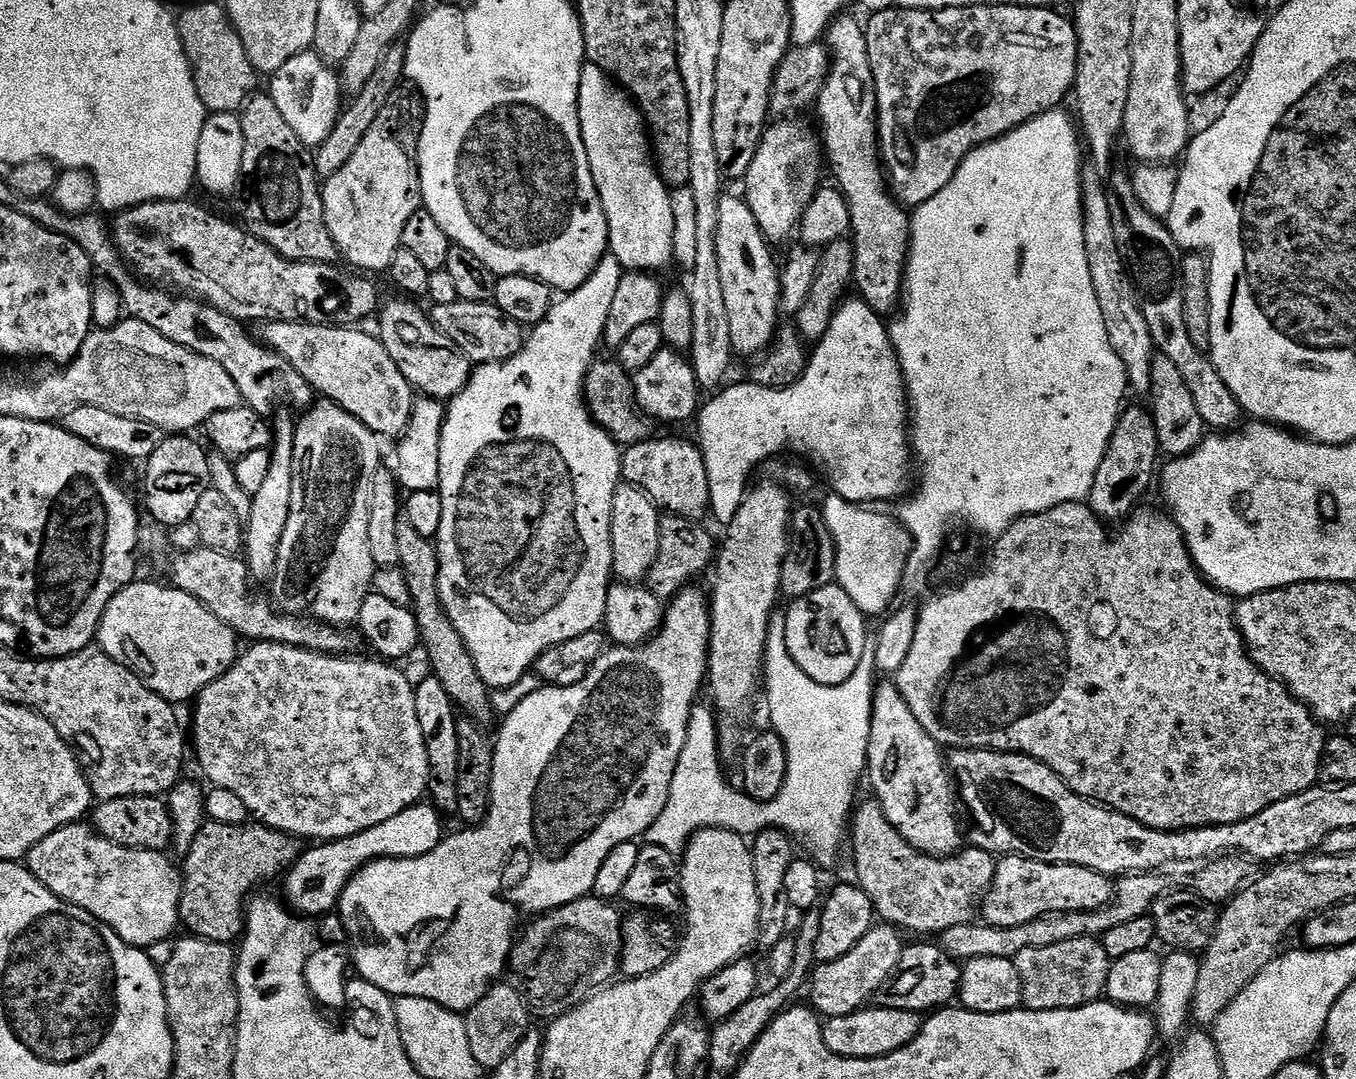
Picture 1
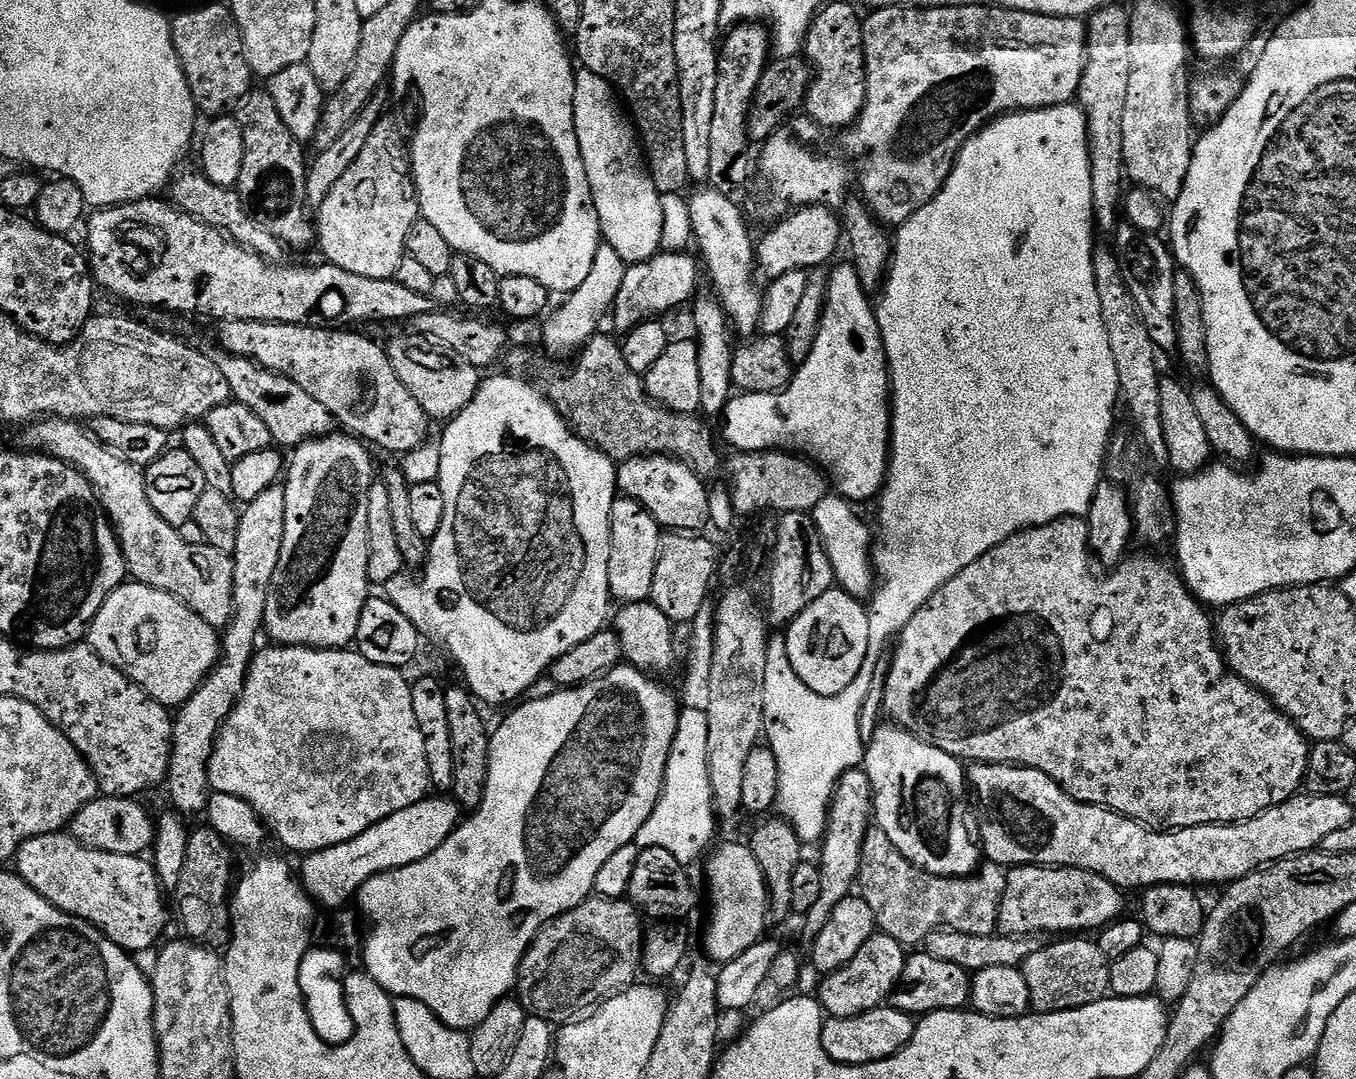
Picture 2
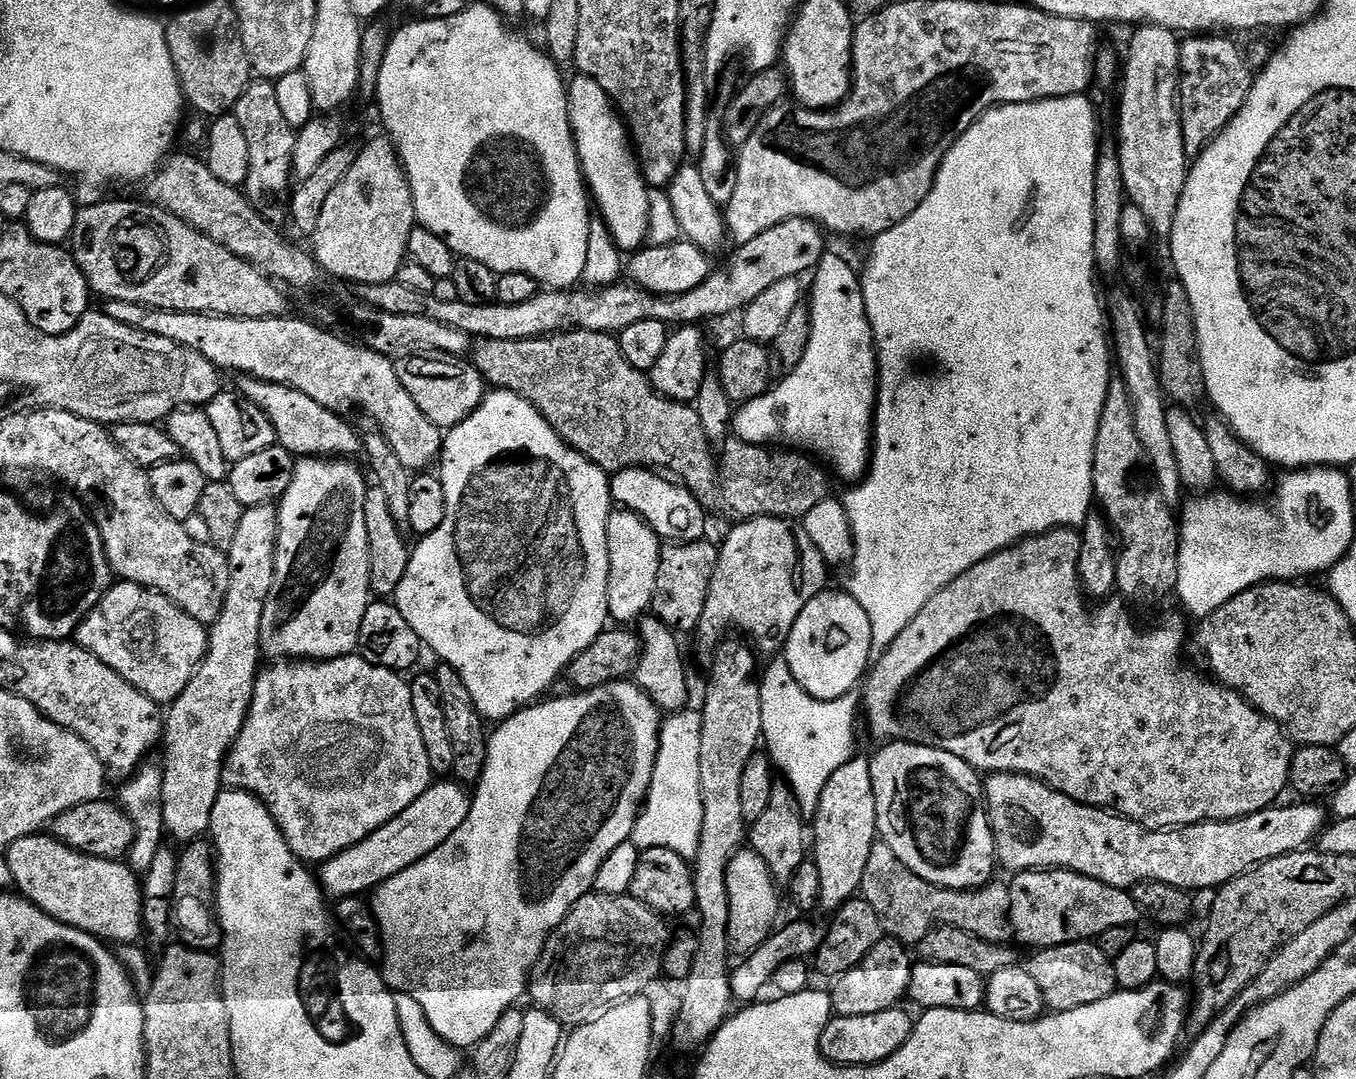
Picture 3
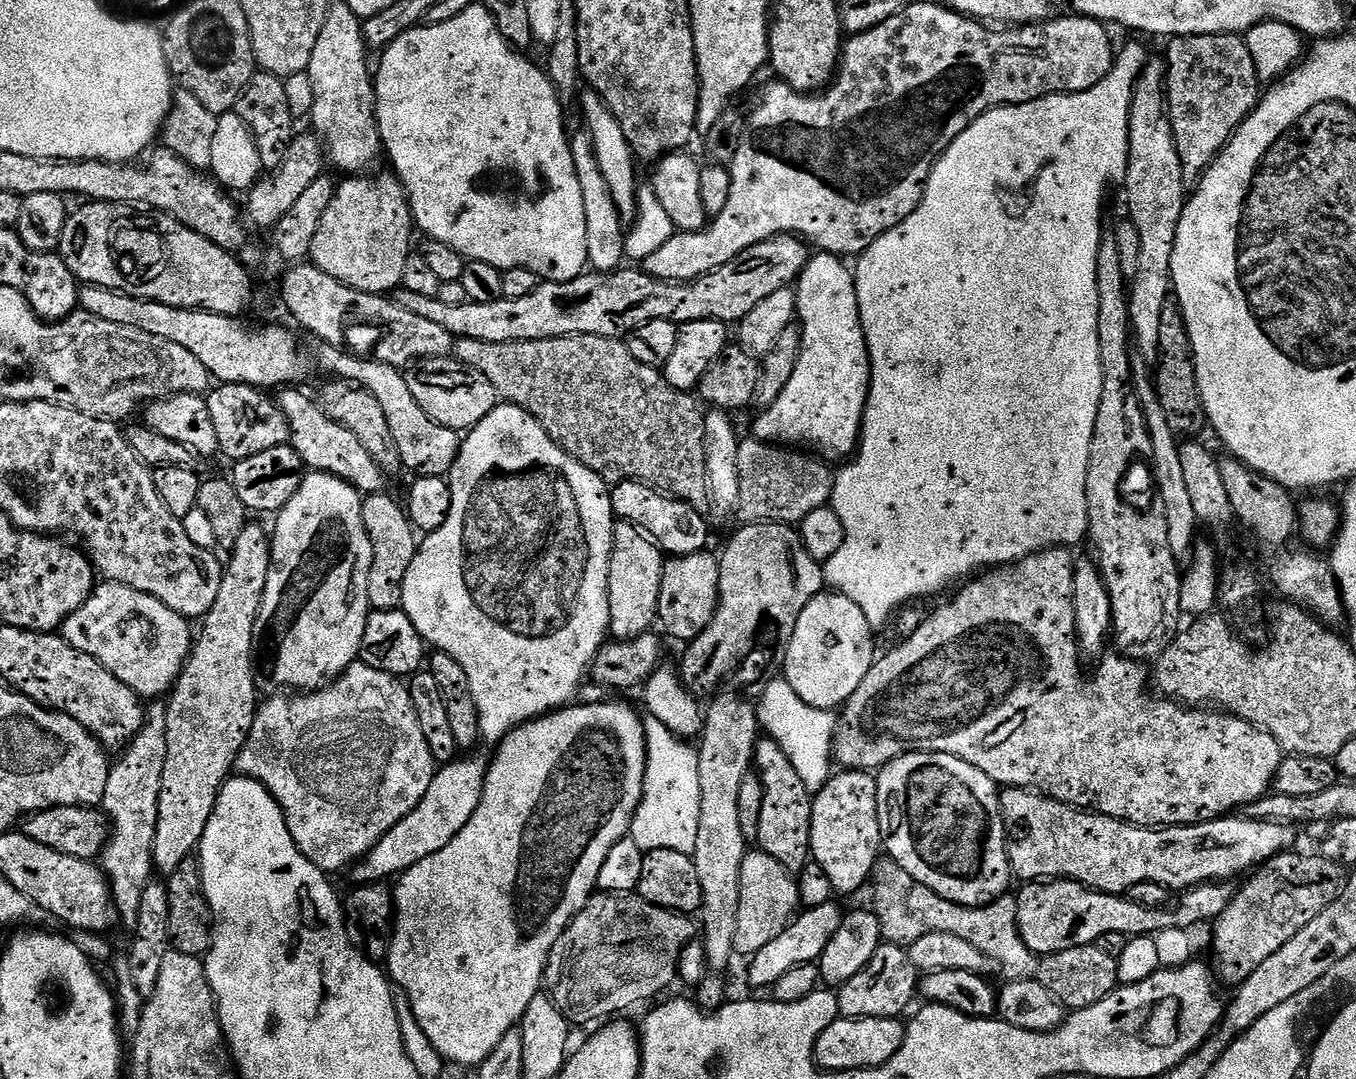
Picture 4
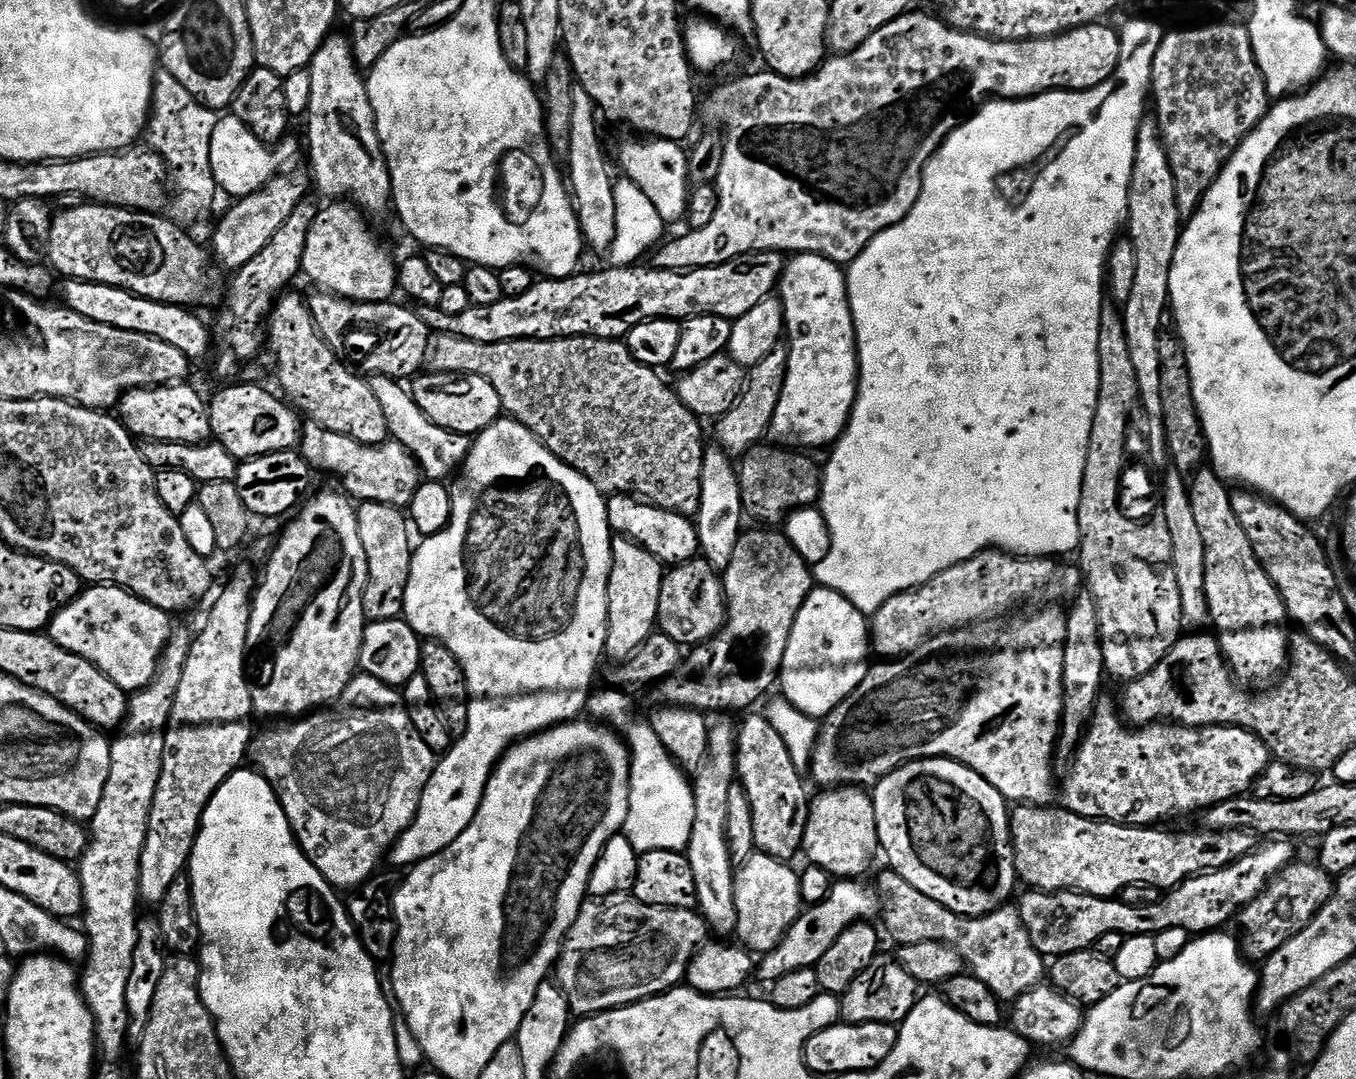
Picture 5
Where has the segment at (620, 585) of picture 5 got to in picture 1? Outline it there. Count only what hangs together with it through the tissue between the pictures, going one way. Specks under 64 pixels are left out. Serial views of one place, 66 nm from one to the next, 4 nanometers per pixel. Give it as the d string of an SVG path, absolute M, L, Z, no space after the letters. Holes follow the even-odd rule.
M621 482L614 490L610 510L610 542L612 543L612 571L617 581L634 584L643 581L658 558L661 509L640 488Z

